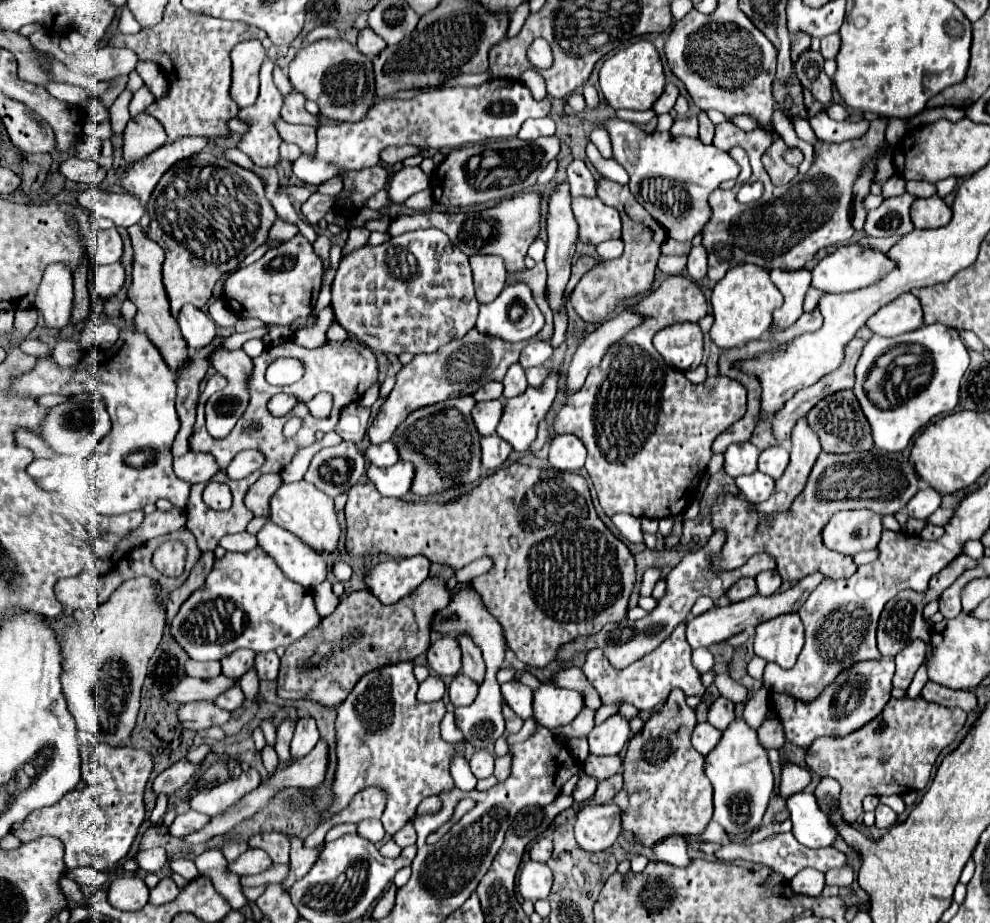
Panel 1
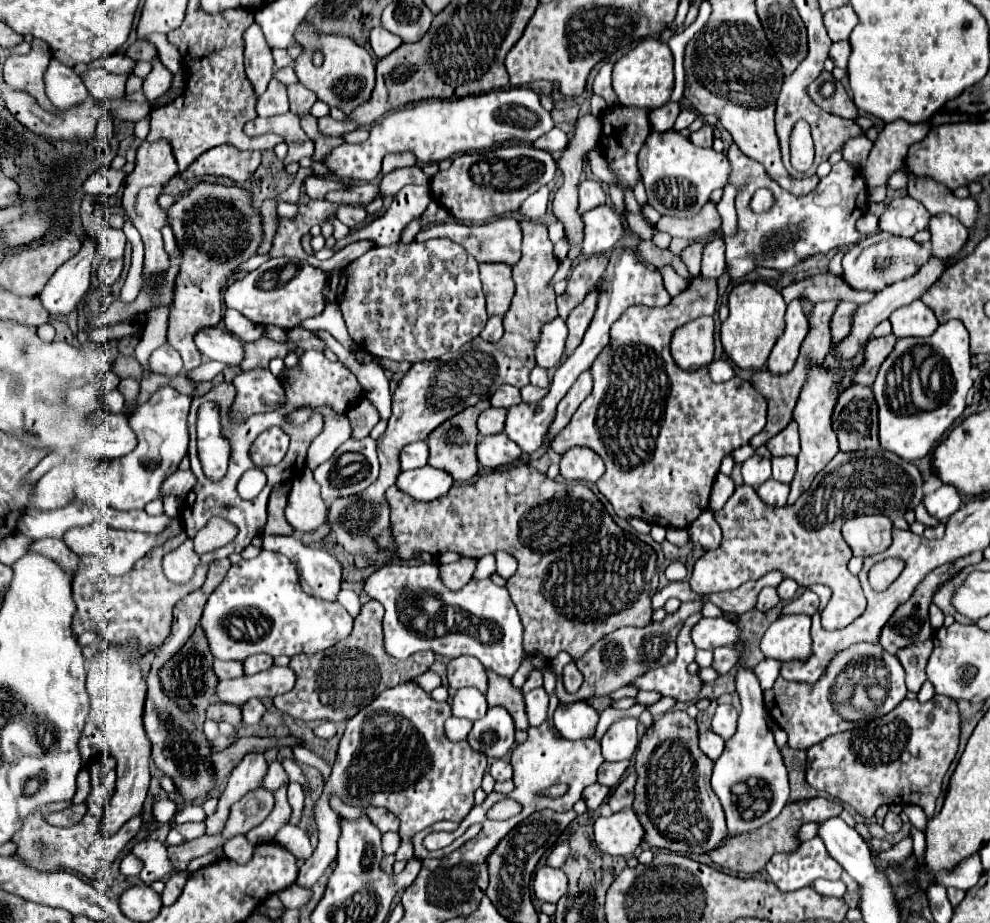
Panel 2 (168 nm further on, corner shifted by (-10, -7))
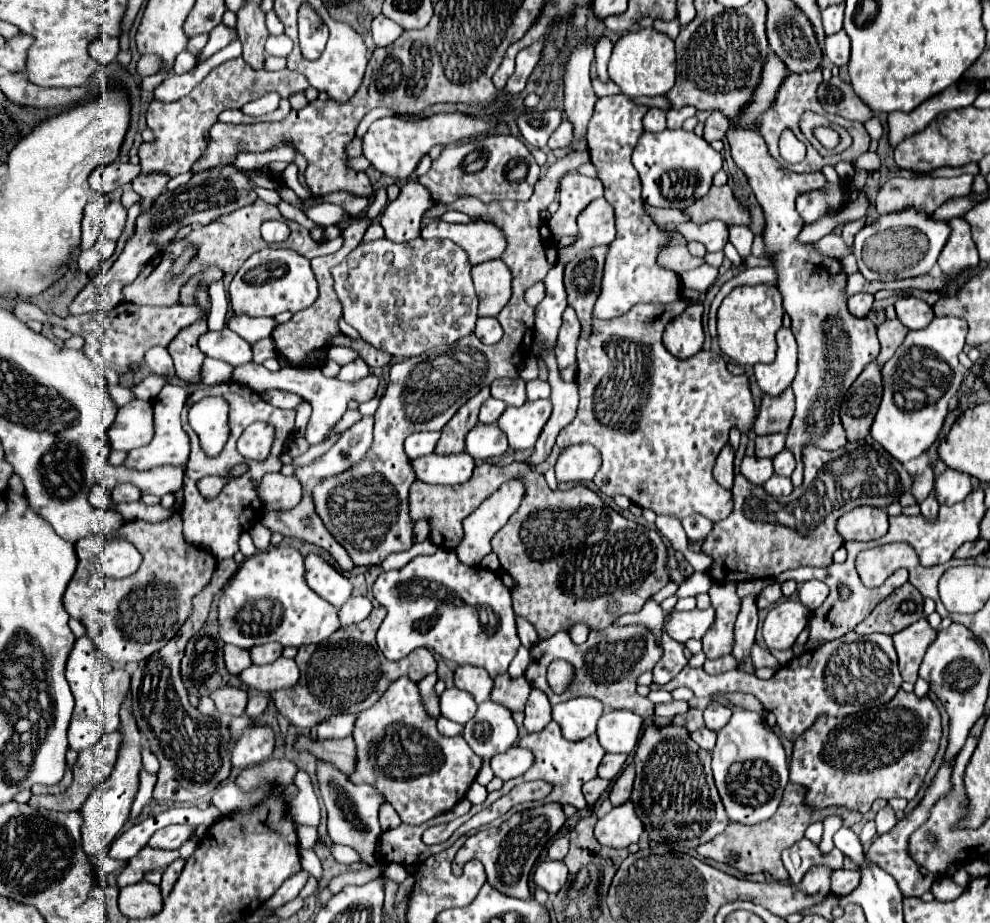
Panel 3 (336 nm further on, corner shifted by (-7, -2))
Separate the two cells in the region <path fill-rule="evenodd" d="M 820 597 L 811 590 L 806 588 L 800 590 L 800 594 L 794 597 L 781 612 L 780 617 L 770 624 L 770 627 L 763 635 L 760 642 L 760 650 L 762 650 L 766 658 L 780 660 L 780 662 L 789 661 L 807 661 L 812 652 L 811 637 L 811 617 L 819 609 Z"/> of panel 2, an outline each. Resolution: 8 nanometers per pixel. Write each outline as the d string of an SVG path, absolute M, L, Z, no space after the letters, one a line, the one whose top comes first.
M804 588L781 610L781 615L805 614L812 617L818 611L819 604L820 597L811 590Z
M805 614L780 615L763 635L760 650L766 658L780 660L782 663L795 660L807 661L812 652L811 617Z

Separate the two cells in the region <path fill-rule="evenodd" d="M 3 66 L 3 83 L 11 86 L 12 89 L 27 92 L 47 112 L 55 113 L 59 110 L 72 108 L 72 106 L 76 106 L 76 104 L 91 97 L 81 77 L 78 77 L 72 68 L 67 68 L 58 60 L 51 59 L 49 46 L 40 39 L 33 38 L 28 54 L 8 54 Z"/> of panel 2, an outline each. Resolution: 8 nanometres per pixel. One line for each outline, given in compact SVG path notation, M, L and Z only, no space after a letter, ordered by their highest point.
M33 38L28 54L8 54L2 70L3 83L11 86L12 89L27 92L38 101L43 110L55 113L57 108L52 105L45 91L44 73L49 62L51 62L49 46L46 42Z
M51 59L44 80L46 95L57 111L72 108L91 97L81 77L58 60Z

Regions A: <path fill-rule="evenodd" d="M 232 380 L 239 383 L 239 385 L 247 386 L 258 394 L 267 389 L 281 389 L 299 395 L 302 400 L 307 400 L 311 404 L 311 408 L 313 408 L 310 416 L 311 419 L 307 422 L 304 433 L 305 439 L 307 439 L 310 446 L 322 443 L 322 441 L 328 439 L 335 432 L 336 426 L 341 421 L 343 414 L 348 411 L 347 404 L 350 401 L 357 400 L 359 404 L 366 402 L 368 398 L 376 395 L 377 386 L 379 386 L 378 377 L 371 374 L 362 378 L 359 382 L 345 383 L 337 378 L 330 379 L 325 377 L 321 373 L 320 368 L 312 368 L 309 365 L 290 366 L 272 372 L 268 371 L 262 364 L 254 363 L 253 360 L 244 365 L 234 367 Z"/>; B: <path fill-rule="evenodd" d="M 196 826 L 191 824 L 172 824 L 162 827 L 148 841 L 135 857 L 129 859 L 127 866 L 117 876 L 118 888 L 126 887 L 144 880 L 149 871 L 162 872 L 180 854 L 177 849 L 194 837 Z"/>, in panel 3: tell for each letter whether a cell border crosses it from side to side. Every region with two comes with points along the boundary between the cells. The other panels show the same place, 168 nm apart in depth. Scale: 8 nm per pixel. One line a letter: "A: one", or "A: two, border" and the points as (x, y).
A: one
B: two, border (148, 846), (162, 848), (176, 849)

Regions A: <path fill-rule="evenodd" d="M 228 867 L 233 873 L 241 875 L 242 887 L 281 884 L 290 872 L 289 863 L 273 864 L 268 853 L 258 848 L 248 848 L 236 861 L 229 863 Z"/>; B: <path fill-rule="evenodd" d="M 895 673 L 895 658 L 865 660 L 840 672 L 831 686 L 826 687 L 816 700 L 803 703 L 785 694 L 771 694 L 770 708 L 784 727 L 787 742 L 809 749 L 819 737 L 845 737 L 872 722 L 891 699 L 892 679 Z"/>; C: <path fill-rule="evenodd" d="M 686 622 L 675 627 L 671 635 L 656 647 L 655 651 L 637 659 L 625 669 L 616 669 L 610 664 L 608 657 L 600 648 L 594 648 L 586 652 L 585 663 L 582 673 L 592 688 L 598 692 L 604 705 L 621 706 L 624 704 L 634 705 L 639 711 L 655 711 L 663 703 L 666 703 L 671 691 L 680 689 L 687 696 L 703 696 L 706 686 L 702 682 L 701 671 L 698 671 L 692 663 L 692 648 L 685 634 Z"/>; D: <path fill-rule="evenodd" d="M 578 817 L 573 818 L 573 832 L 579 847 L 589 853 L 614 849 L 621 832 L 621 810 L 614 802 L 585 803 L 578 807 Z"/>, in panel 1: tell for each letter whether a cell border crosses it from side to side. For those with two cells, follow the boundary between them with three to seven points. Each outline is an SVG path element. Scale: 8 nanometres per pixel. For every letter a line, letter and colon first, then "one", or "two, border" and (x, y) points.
A: two, border (272, 865), (259, 873), (241, 875)
B: one
C: one
D: one

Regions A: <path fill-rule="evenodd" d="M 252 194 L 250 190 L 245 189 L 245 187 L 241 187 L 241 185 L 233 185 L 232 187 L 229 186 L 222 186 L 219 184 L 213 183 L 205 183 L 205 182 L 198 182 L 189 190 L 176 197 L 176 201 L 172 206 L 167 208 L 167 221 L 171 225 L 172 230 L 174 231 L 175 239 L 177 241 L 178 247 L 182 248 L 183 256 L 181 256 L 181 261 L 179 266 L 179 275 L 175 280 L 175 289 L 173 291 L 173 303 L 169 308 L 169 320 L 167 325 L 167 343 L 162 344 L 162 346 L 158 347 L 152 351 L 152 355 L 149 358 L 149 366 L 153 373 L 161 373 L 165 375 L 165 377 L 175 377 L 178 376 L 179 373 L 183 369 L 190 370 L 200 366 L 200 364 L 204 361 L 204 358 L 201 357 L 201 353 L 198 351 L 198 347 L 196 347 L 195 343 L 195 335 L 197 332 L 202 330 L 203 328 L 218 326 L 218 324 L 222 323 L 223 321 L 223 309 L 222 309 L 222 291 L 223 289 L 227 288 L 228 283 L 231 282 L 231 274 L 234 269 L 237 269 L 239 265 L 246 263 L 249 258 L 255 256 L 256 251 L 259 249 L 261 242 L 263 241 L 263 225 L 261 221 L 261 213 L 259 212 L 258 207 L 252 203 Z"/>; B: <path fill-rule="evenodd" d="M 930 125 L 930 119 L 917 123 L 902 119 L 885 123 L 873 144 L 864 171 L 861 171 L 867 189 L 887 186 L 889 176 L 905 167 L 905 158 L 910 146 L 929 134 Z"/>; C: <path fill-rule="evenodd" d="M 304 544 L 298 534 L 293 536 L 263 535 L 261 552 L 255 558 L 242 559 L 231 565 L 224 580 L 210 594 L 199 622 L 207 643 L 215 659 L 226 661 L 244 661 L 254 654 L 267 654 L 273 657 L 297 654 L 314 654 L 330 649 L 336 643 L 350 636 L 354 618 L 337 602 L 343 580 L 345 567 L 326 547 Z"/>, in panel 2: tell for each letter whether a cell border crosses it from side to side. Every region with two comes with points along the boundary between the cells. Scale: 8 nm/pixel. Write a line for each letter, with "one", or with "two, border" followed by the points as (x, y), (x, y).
A: two, border (166, 343), (179, 354), (184, 368)
B: one
C: two, border (261, 549), (288, 556), (295, 565), (298, 583), (304, 591), (322, 599), (336, 601)

